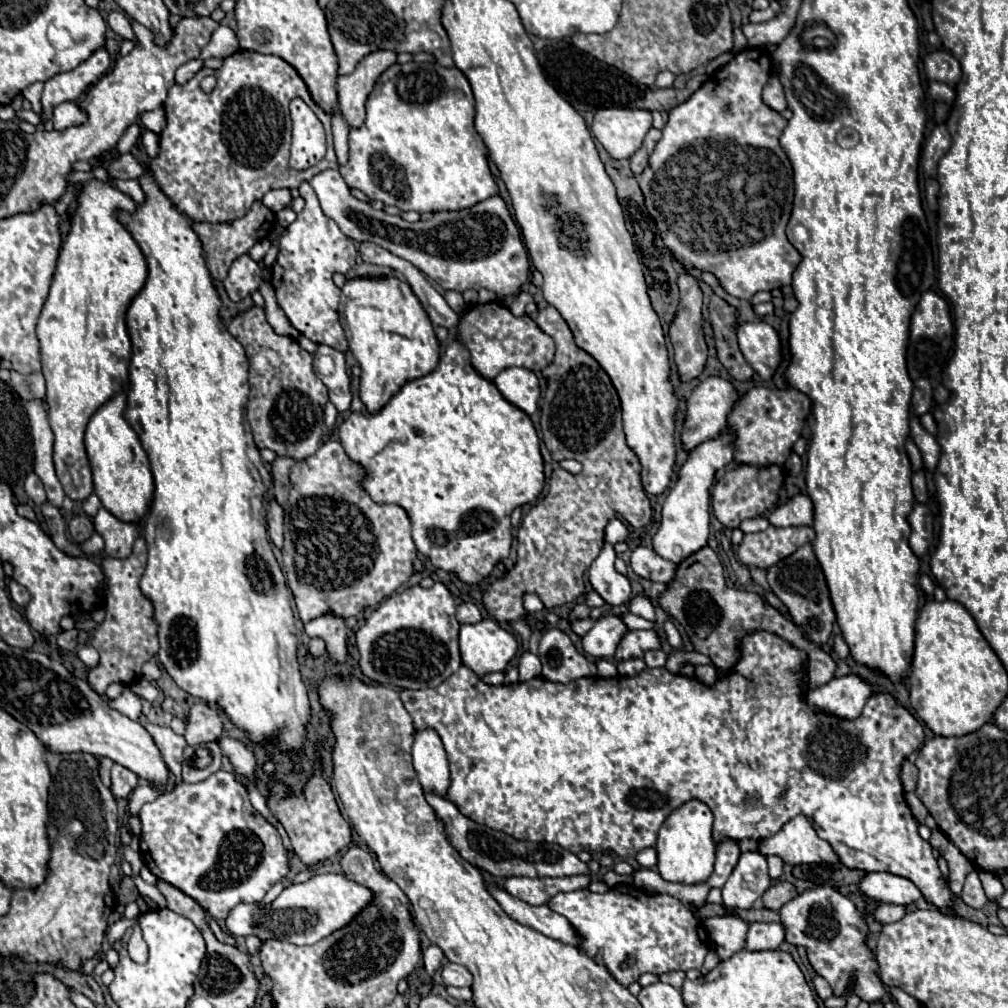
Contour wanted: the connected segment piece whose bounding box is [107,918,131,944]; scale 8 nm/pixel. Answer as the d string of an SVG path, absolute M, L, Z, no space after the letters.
M125 918L119 920L119 922L115 922L115 924L109 928L109 934L107 934L107 936L109 936L109 942L113 944L115 940L119 940L119 938L125 934L125 930L127 930L129 926L131 926L131 922L125 920Z

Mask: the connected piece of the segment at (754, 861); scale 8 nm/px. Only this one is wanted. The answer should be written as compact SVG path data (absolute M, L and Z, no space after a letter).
M745 852L739 858L733 874L723 886L723 906L751 908L757 898L771 886L767 876L767 860L757 852Z

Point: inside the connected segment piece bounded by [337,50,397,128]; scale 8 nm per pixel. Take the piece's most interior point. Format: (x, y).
(354, 88)

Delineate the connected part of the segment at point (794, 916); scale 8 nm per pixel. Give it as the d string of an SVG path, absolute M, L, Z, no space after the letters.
M817 886L815 890L805 890L805 894L787 902L779 914L781 924L785 926L785 940L807 950L813 970L829 982L833 996L851 992L865 1002L877 1002L887 994L879 976L877 960L867 946L867 922L849 898L841 896L831 886Z

